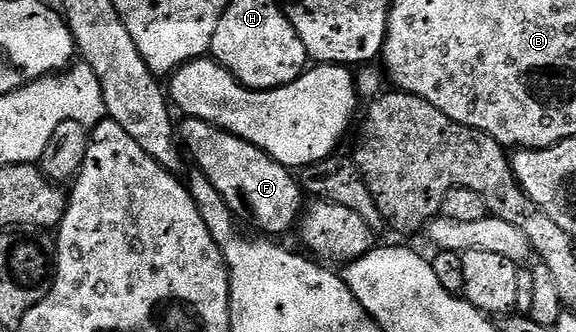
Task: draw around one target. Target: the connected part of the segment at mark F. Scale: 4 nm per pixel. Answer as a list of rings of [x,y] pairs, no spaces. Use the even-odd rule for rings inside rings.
[[[184,117],[182,121],[181,142],[190,161],[192,158],[194,165],[213,184],[213,188],[217,188],[232,214],[242,215],[244,206],[252,224],[264,230],[267,236],[296,229],[305,210],[305,195],[298,177],[290,169],[282,166],[261,148],[212,123],[190,117]]]

